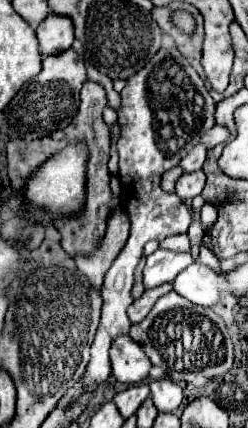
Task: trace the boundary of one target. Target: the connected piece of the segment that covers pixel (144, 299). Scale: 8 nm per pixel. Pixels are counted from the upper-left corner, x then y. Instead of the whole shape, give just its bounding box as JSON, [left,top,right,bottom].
[127,282,173,322]

